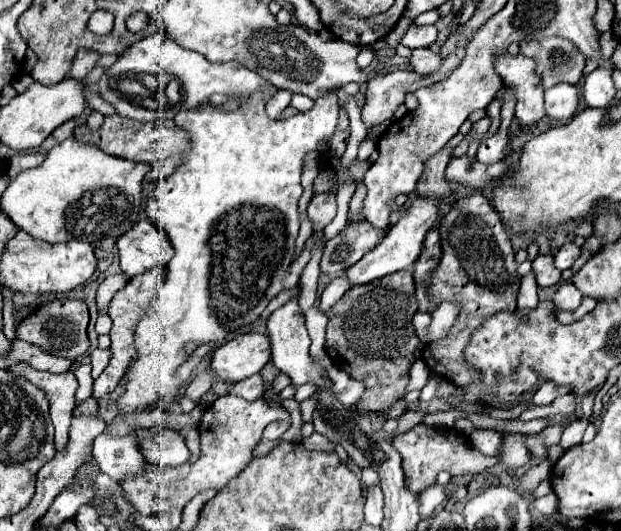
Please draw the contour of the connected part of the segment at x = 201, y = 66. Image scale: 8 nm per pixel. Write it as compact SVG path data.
M158 31L150 37L144 37L140 41L136 41L132 47L128 47L124 53L120 53L120 57L104 71L106 77L118 77L124 73L152 73L152 75L172 75L180 81L184 99L182 99L182 107L194 109L196 105L202 105L208 101L210 95L214 93L224 93L230 97L250 97L254 91L258 91L260 87L268 85L266 81L260 79L258 73L250 71L248 67L244 67L238 61L228 61L228 63L212 63L208 61L202 53L190 51L180 47L176 41L172 41L164 31Z

